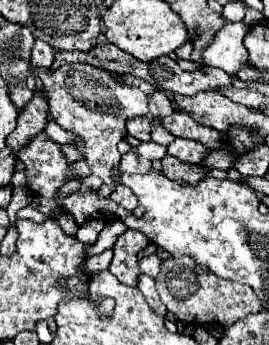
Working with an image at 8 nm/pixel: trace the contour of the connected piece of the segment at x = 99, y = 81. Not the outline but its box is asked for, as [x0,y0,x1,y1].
[39,63,149,191]

